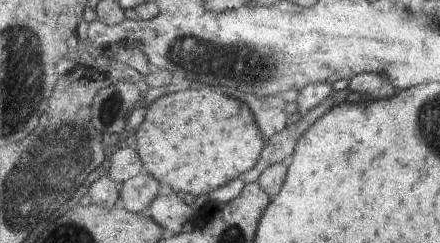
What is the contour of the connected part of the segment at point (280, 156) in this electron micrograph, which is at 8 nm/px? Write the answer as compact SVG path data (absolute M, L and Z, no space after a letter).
M328 97L320 106L317 106L312 112L298 119L295 123L288 125L282 132L275 134L272 138L266 140L258 164L241 177L246 183L253 183L259 180L270 166L275 164L286 164L292 158L296 150L298 141L306 134L306 131L327 112L330 112L332 98Z

